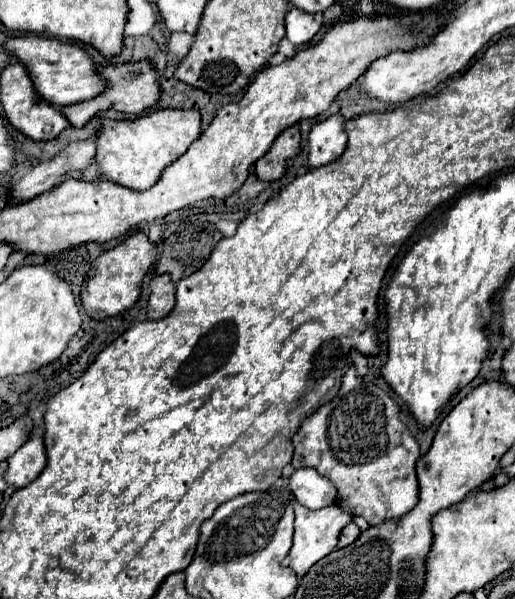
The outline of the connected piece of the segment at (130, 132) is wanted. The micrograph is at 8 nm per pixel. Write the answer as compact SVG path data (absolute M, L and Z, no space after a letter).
M153 110L135 120L101 120L97 134L95 164L101 178L131 190L147 190L161 176L163 168L177 160L201 132L201 116L197 110Z

